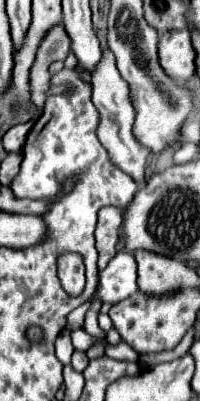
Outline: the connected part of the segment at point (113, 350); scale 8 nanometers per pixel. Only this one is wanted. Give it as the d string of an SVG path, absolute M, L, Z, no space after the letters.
M120 342L118 346L108 346L106 356L114 360L128 360L128 362L138 362L140 358L140 354L134 348L130 348L126 342Z

